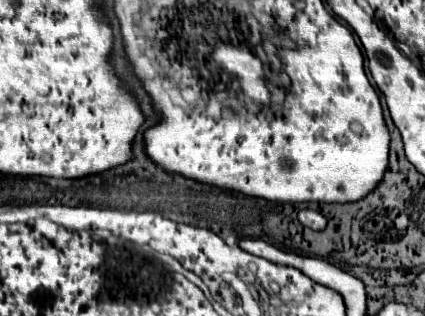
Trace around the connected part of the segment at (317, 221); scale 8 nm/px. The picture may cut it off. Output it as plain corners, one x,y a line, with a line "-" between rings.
304,208
304,210
300,210
298,216
300,216
300,224
306,228
312,228
312,230
324,230
326,228
326,218
316,210

